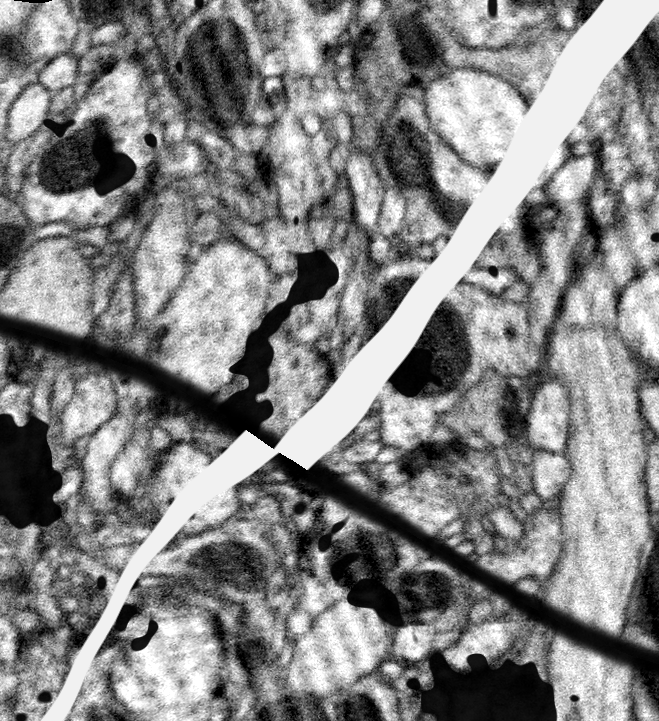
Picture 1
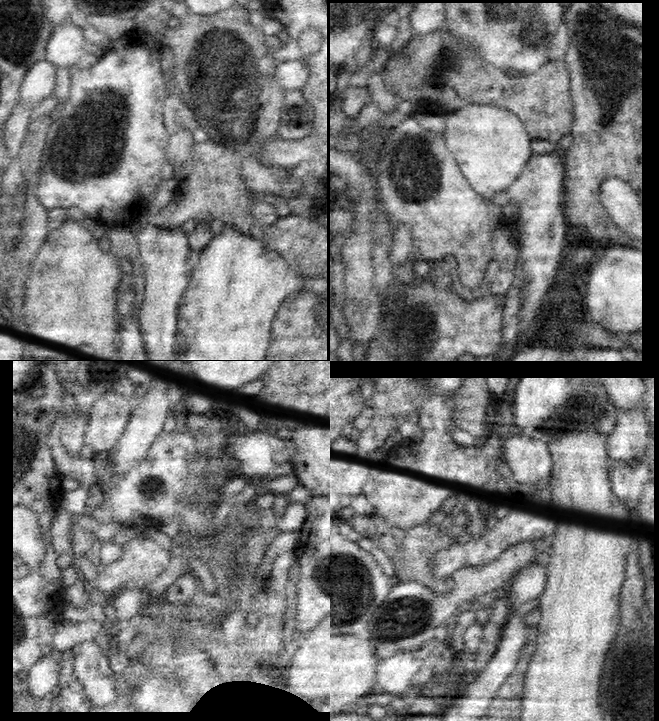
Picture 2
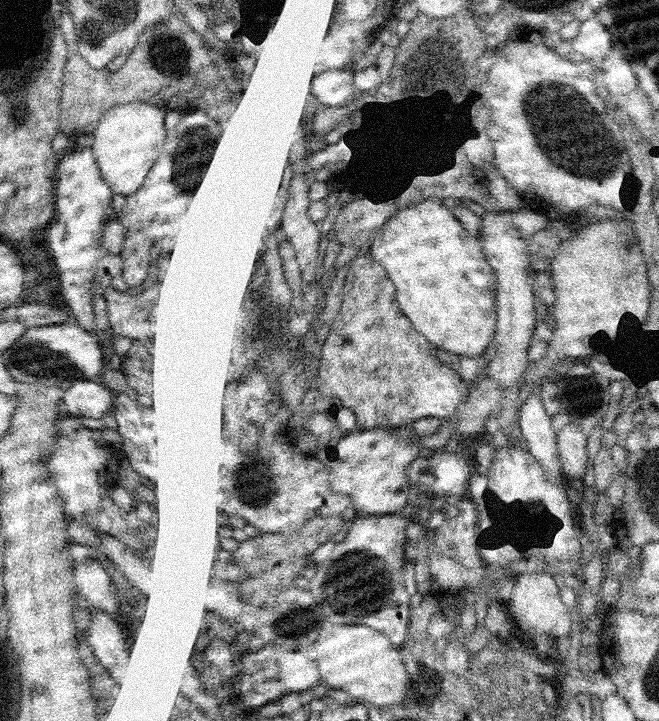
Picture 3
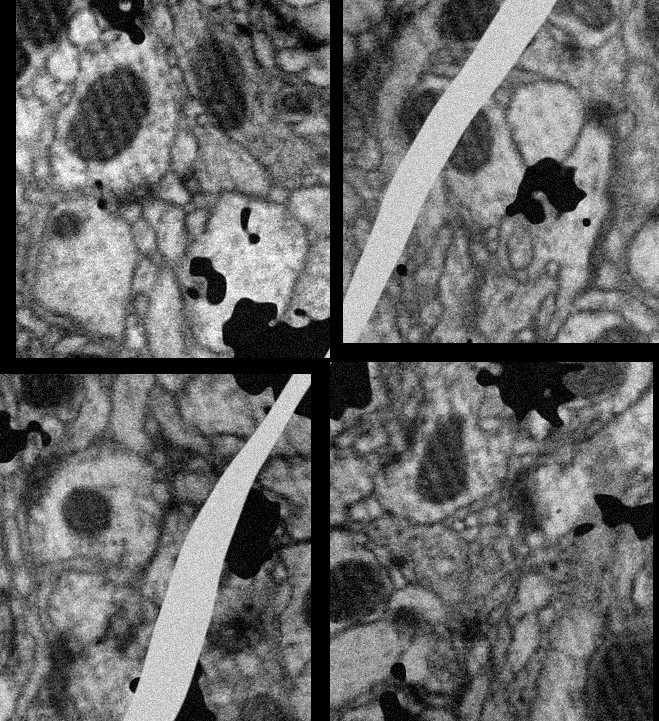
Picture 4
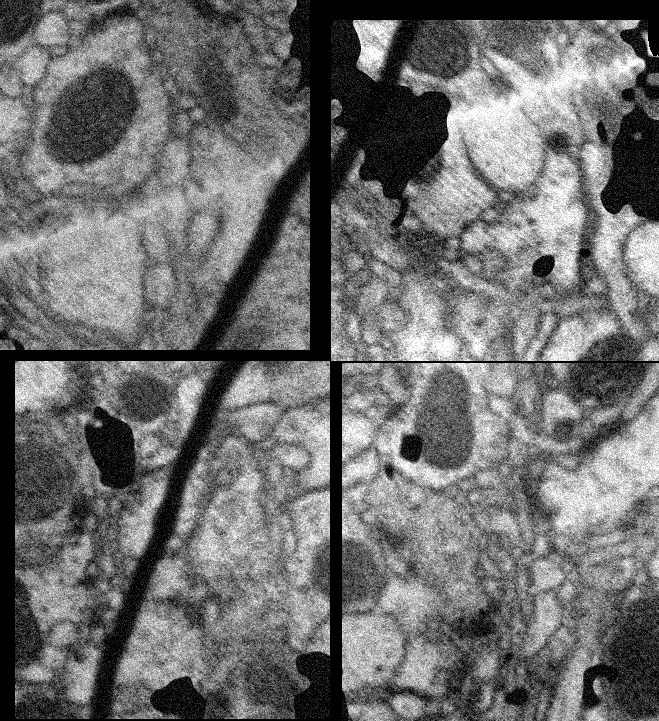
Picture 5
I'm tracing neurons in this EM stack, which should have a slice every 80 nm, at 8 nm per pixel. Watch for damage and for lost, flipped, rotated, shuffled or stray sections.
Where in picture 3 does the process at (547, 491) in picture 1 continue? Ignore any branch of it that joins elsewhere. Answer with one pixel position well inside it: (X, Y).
(86, 399)

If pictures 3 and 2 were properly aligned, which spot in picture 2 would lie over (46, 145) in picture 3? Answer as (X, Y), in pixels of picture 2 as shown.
(576, 149)

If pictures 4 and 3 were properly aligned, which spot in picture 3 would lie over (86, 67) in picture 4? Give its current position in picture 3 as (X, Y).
(589, 78)

